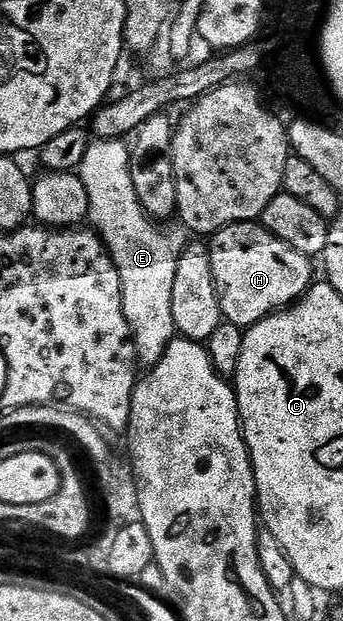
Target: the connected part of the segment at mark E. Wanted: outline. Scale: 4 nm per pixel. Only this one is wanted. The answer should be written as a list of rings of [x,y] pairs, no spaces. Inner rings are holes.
[[[95,140],[88,145],[84,152],[84,158],[78,164],[77,177],[80,185],[84,188],[86,217],[89,222],[91,218],[92,224],[90,223],[90,225],[93,227],[94,233],[101,239],[106,253],[109,255],[110,265],[111,262],[115,265],[115,274],[119,277],[117,297],[123,309],[123,319],[127,324],[130,337],[133,339],[134,353],[136,350],[141,357],[155,360],[169,345],[169,337],[167,338],[169,326],[165,321],[165,311],[167,310],[167,295],[173,269],[177,264],[177,257],[175,258],[174,252],[171,251],[170,240],[147,220],[148,215],[137,197],[132,182],[132,171],[133,159],[126,141]]]

